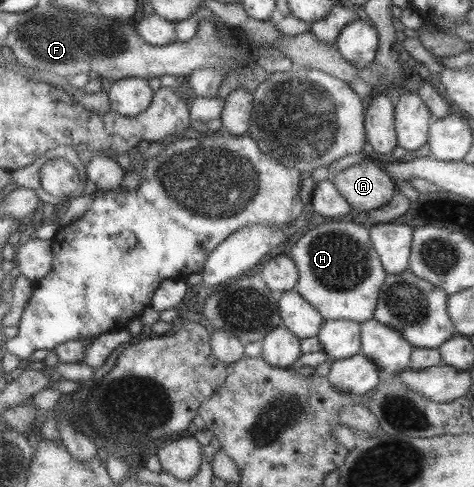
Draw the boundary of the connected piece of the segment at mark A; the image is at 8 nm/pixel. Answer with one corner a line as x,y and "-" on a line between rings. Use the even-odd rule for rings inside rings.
359,162
331,177
337,192
359,212
379,208
393,198
393,183
377,164

